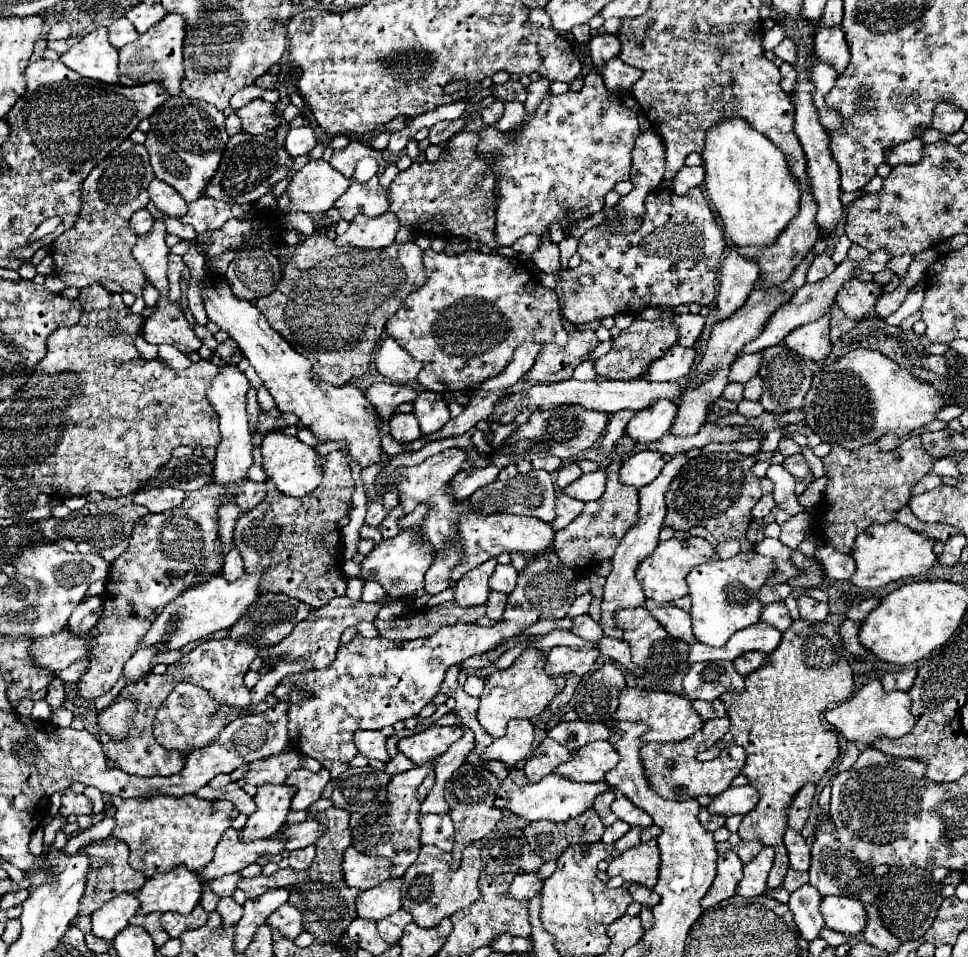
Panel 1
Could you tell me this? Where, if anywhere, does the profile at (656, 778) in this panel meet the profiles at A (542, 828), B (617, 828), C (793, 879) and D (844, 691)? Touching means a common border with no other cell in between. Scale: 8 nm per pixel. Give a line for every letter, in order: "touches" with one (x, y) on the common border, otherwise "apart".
A: apart
B: apart
C: apart
D: touches (724, 748)

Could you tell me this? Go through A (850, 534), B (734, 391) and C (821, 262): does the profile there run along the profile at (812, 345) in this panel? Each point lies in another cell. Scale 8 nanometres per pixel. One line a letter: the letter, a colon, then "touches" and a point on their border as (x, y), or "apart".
A: apart
B: apart
C: apart

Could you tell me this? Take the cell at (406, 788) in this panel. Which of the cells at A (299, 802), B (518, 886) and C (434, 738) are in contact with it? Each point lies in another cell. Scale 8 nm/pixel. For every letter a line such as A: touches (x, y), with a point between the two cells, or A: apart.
A: apart
B: apart
C: touches (425, 763)

